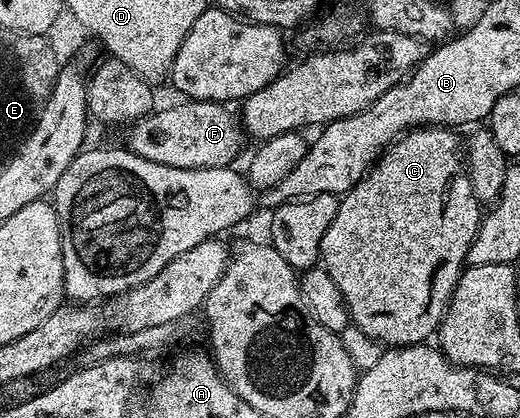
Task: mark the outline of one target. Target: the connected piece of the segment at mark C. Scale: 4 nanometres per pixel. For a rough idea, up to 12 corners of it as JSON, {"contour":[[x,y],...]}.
{"contour":[[419,127],[339,200],[321,264],[386,347],[442,324],[480,224]]}

